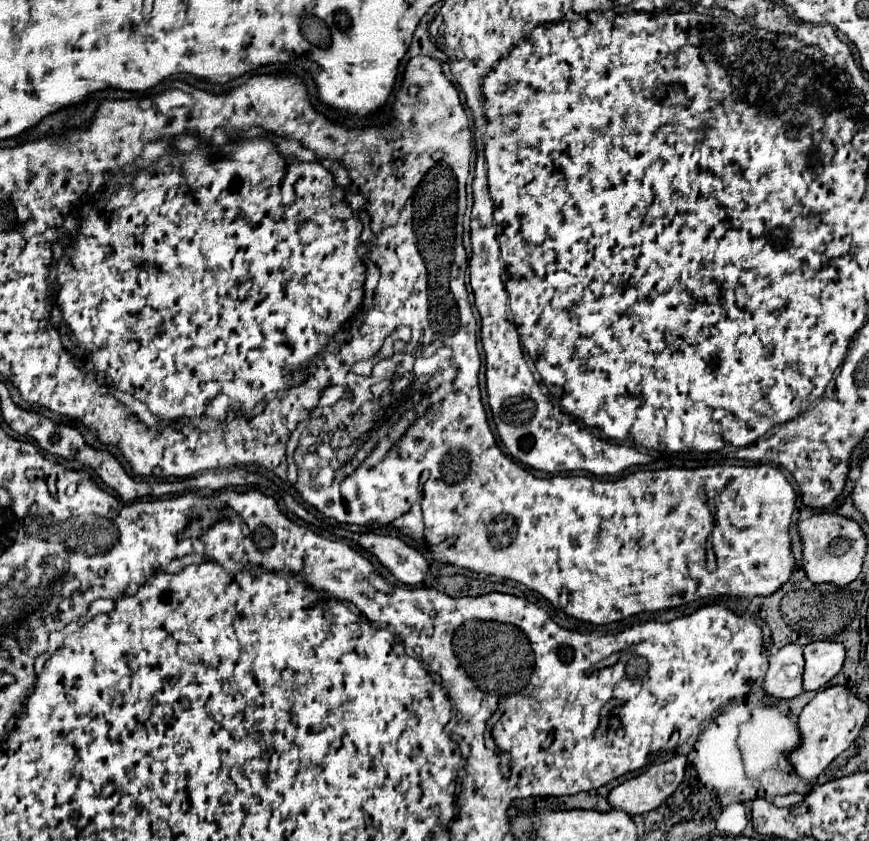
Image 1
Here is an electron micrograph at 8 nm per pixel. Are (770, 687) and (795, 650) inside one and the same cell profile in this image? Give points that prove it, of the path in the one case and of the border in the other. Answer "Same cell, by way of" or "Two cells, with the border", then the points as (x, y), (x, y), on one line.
Same cell, by way of (775, 668)

